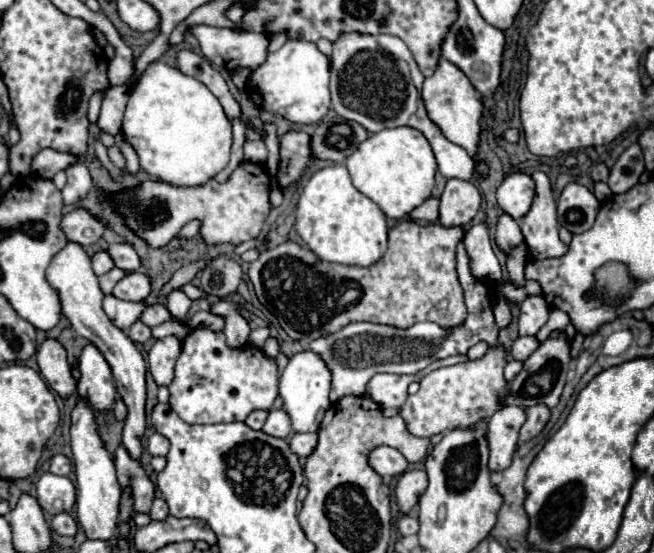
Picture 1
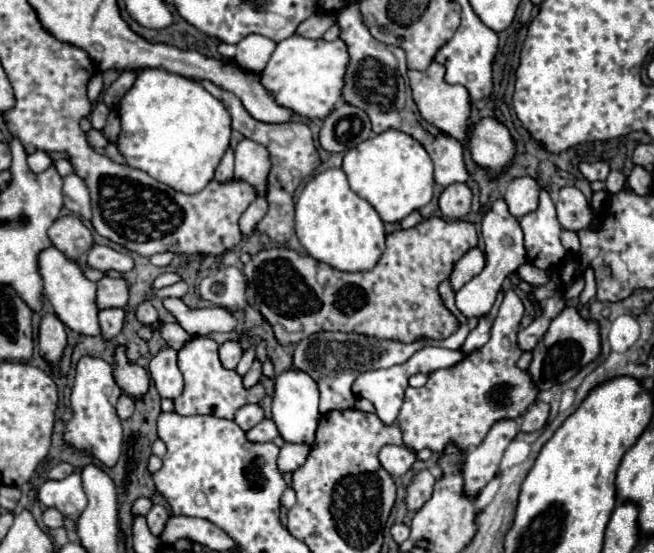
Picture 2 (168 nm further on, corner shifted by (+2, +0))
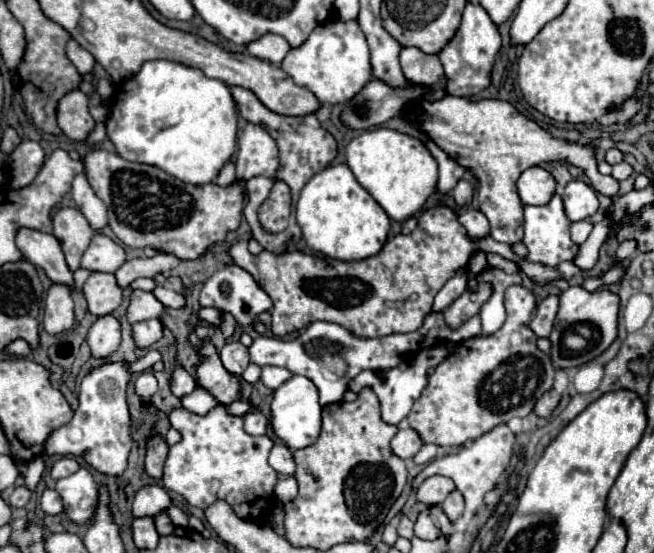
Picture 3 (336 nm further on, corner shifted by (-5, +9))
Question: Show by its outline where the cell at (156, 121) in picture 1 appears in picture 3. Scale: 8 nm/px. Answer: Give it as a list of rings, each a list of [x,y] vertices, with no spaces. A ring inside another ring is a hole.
[[[160,59],[160,61],[146,61],[146,63],[142,65],[140,73],[136,73],[136,75],[132,77],[132,81],[128,79],[128,81],[118,89],[116,99],[114,99],[114,105],[112,105],[110,119],[108,119],[108,123],[106,123],[106,125],[110,127],[108,137],[110,137],[110,141],[114,143],[114,147],[116,147],[116,151],[118,151],[118,155],[120,155],[120,157],[124,157],[124,159],[128,159],[128,161],[138,161],[138,163],[146,163],[146,165],[160,167],[162,171],[166,171],[166,173],[170,173],[170,175],[174,175],[176,179],[180,179],[180,181],[184,181],[184,183],[192,183],[192,185],[206,185],[206,183],[212,183],[212,181],[218,177],[220,169],[224,167],[224,163],[232,157],[232,153],[234,153],[234,149],[236,149],[238,129],[238,116],[236,112],[234,99],[232,99],[230,89],[228,89],[228,85],[226,85],[226,83],[222,83],[222,81],[218,81],[218,79],[210,79],[210,77],[206,77],[200,69],[192,69],[192,67],[186,67],[186,65],[182,65],[182,63],[162,61],[162,59]]]

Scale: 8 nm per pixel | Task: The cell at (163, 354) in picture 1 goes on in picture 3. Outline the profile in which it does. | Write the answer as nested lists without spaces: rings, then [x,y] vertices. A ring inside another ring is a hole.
[[[176,367],[174,373],[172,373],[170,389],[176,397],[184,397],[184,395],[190,395],[196,389],[196,381],[184,367]]]

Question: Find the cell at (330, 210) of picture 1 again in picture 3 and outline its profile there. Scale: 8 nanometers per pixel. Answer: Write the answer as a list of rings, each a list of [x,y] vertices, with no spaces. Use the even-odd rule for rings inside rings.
[[[346,163],[328,165],[306,183],[296,205],[296,219],[312,251],[340,261],[362,261],[378,255],[390,233],[390,217],[356,181]]]

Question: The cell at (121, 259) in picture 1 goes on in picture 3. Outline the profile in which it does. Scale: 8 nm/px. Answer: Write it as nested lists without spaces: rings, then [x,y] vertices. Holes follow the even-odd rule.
[[[96,233],[90,247],[82,255],[82,267],[90,271],[114,273],[126,261],[126,251],[122,245],[114,243],[110,237]]]

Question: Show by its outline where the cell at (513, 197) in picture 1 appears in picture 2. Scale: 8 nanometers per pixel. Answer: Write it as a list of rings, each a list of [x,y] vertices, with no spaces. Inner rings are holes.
[[[521,176],[521,178],[511,180],[511,184],[507,186],[507,192],[505,192],[503,198],[505,198],[507,206],[509,206],[509,212],[515,218],[521,218],[521,216],[537,210],[539,192],[541,192],[541,186],[537,184],[535,178]]]

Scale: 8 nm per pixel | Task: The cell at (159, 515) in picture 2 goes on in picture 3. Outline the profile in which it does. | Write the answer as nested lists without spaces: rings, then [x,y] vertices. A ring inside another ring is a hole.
[[[160,511],[160,513],[154,517],[154,521],[156,521],[156,531],[158,531],[160,535],[170,535],[170,533],[174,531],[174,525],[172,525],[172,521],[170,521],[170,517],[168,517],[166,511]]]

